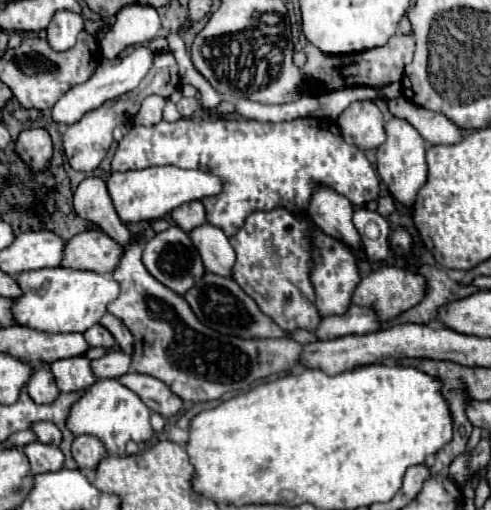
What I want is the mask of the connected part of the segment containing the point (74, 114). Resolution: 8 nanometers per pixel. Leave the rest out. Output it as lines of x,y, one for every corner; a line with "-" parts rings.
145,45
137,47
135,51
127,53
127,55
121,55
121,59
103,59
97,67
97,71
91,75
89,81
81,83
81,85
75,85
73,89
69,89
53,107
53,121
55,123
65,123
65,125
73,125
77,123
87,111
103,105
105,101
109,99
115,99
119,95
125,95
129,91
133,91
141,81
143,77
147,75
147,71
151,69
153,65
153,51

